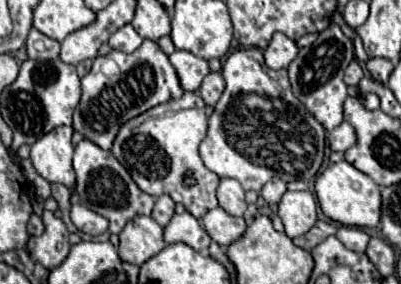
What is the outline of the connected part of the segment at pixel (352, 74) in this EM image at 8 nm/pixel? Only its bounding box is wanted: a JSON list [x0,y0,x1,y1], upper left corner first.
[345,61,363,87]

